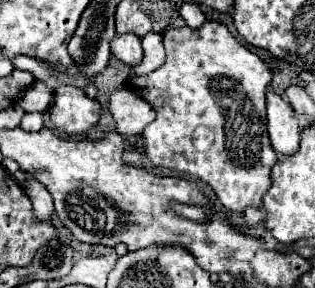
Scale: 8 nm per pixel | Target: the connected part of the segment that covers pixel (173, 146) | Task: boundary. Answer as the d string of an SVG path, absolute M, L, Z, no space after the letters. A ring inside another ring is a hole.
M205 22L199 30L187 26L167 30L163 42L167 52L165 64L147 76L127 78L125 82L127 88L133 86L133 92L145 98L157 112L157 118L141 134L147 158L155 166L201 178L213 188L219 202L229 212L243 212L247 206L261 208L263 194L271 186L271 166L277 162L277 154L269 146L269 134L265 130L265 90L271 82L269 66L219 22ZM205 136L213 136L207 146L203 144L207 142Z

